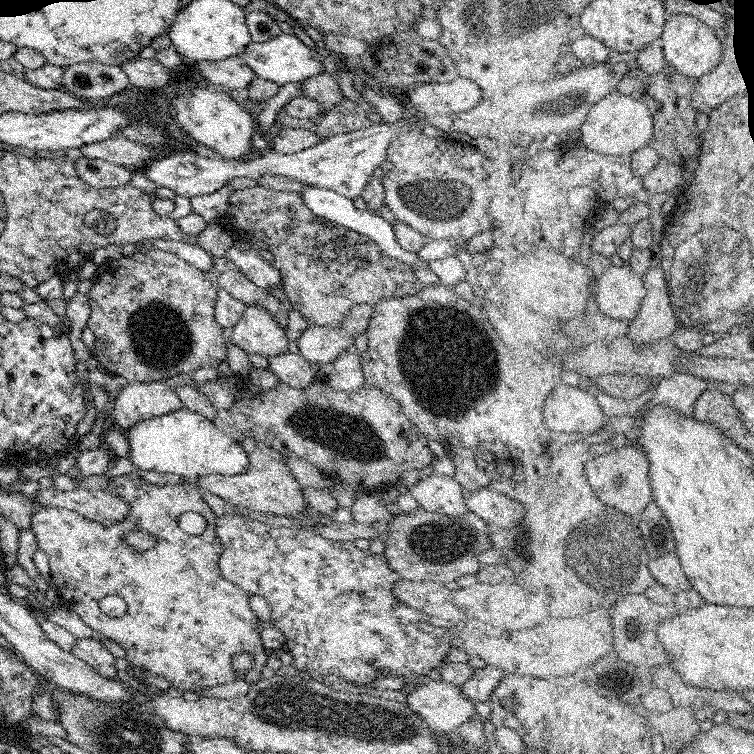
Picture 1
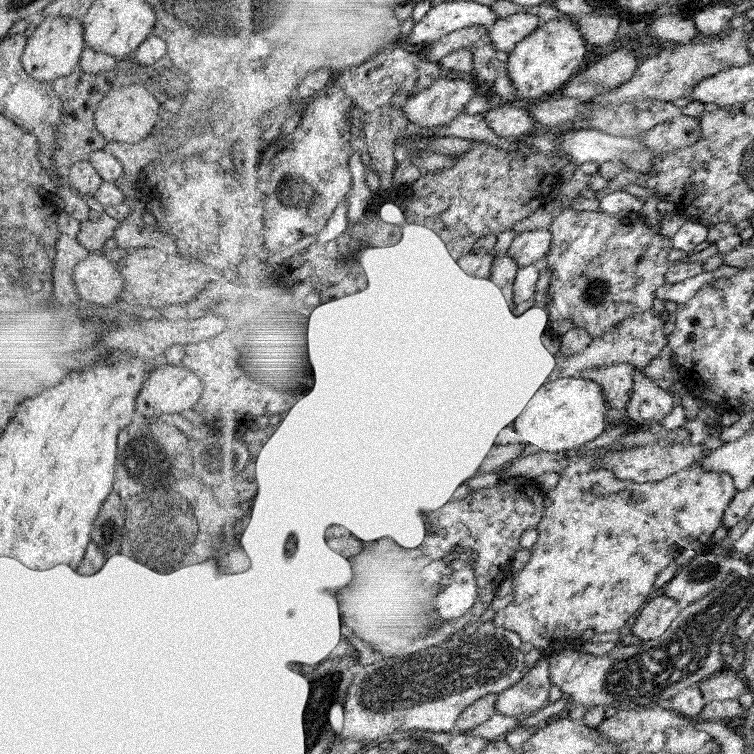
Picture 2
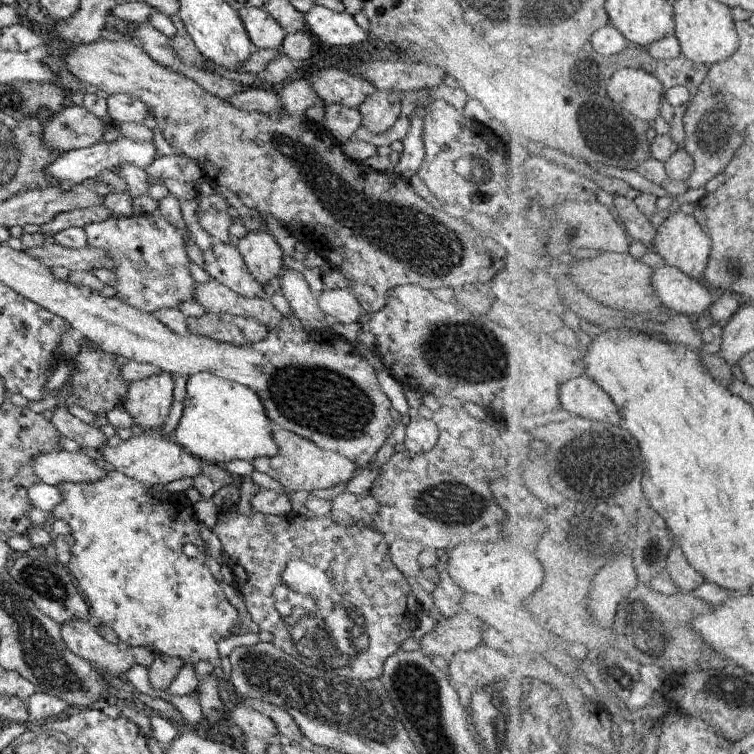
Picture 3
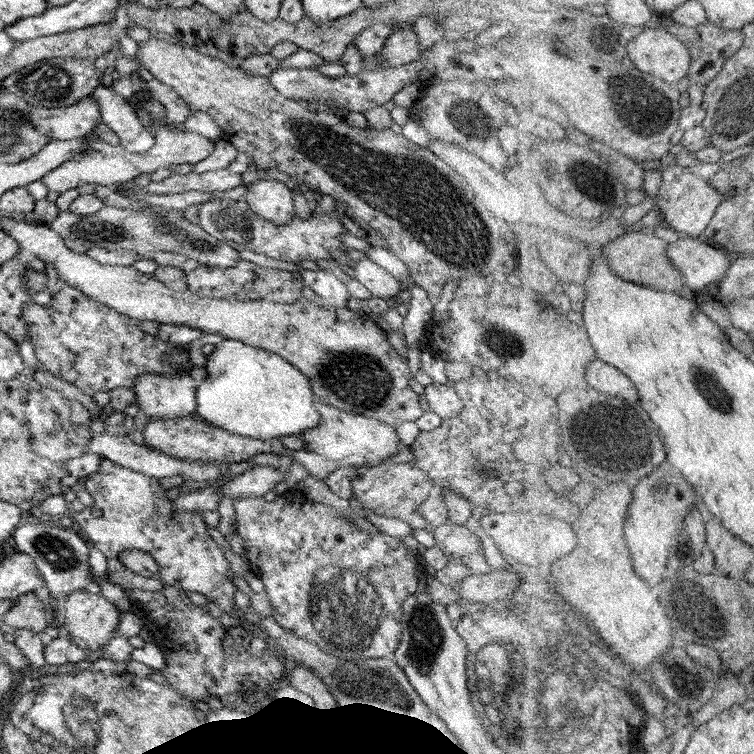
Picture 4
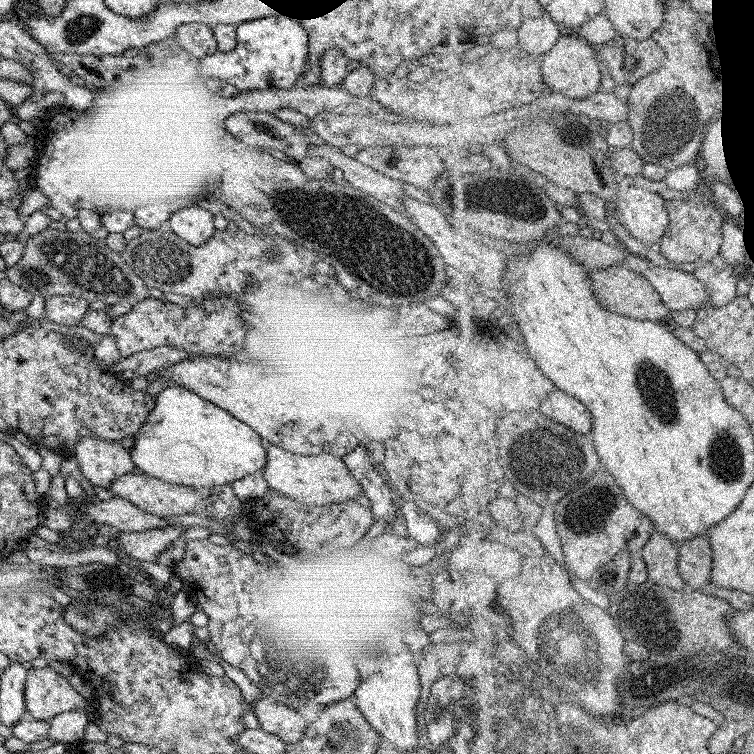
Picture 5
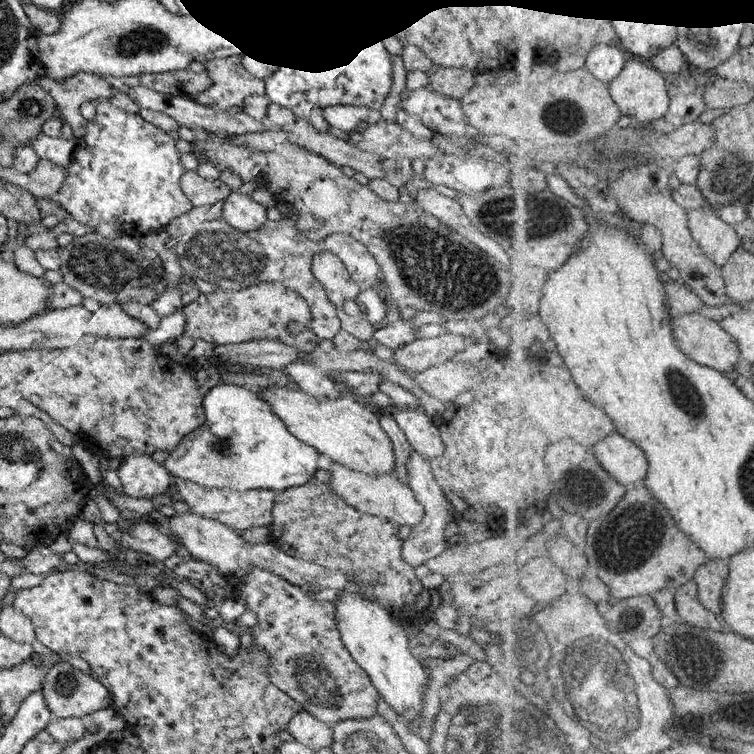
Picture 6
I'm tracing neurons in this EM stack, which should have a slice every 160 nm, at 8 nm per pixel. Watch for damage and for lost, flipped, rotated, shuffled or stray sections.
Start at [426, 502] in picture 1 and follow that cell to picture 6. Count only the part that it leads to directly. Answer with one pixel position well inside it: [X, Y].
[423, 436]

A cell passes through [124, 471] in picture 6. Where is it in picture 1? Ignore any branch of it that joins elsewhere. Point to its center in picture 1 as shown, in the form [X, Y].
[137, 402]

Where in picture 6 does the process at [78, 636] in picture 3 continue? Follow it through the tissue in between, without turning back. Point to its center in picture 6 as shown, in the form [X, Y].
[68, 693]

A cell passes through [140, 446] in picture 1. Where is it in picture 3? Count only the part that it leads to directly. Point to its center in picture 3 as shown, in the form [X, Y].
[221, 421]

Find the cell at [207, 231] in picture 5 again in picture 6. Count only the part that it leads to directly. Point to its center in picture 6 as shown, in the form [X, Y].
[240, 211]

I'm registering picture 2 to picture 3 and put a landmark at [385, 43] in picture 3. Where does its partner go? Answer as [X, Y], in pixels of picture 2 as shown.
[376, 48]

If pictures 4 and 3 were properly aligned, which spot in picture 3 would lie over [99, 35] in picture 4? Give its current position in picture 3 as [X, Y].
[72, 54]

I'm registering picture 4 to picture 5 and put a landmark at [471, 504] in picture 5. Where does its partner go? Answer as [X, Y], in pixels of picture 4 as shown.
[534, 476]

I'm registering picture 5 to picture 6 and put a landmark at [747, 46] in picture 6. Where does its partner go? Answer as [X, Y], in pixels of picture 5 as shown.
[673, 6]

